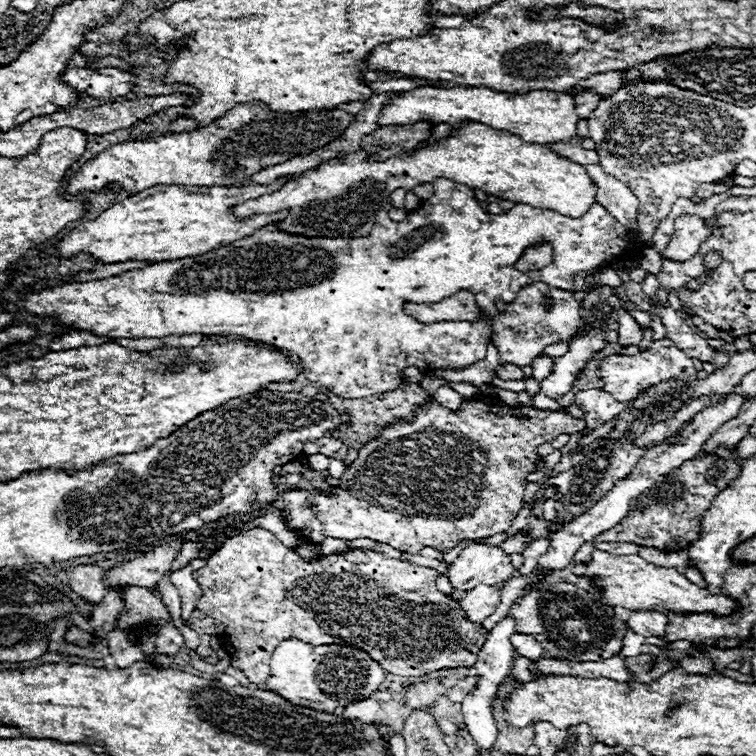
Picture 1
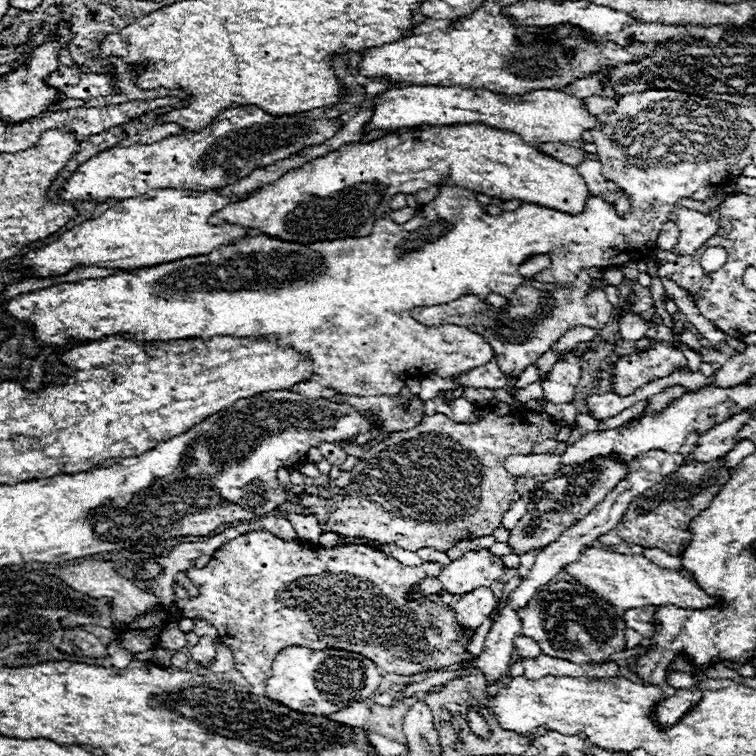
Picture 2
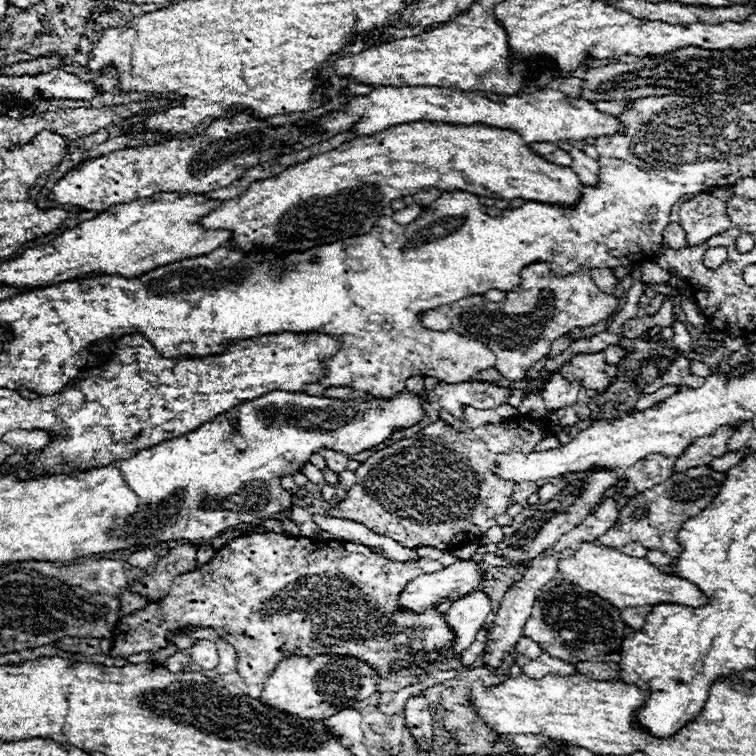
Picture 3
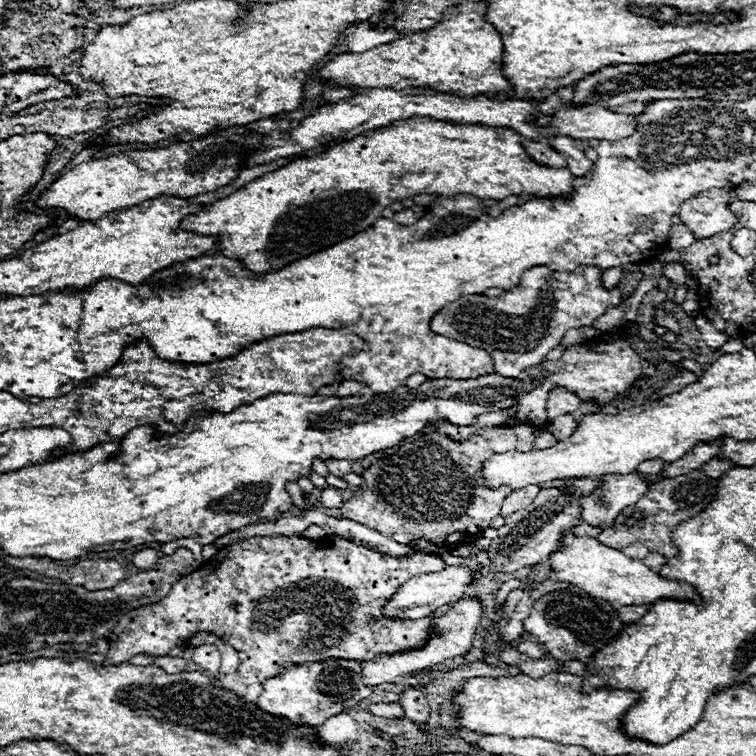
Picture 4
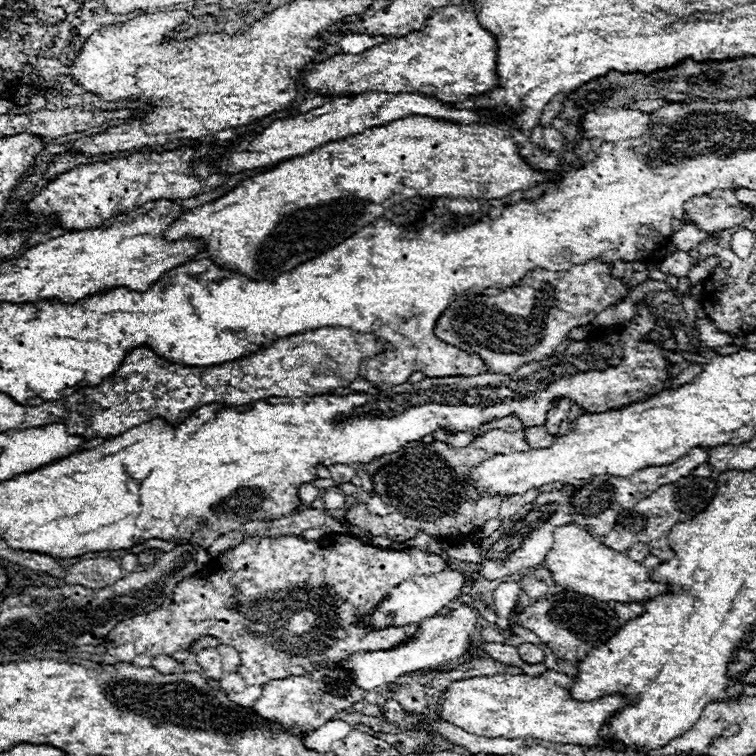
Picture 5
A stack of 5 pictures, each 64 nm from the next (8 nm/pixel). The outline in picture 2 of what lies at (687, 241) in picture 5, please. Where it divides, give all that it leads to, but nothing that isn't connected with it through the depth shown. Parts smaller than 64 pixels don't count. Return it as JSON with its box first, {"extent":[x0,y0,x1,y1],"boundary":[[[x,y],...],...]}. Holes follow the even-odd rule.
{"extent":[656,220,680,250],"boundary":[[[668,220],[668,222],[664,224],[664,228],[662,228],[662,232],[658,234],[656,248],[658,248],[658,250],[670,250],[670,248],[676,244],[678,236],[680,236],[680,230],[676,228],[676,224],[674,224],[672,220]]]}

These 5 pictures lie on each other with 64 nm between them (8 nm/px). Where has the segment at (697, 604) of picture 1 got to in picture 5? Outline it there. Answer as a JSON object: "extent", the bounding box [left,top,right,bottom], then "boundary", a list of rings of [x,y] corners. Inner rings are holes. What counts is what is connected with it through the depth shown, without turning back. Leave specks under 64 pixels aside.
{"extent":[544,526,670,602],"boundary":[[[560,526],[554,534],[554,548],[548,552],[544,560],[544,568],[548,568],[556,580],[556,584],[564,588],[572,588],[580,594],[588,594],[592,598],[600,598],[604,602],[648,602],[660,594],[666,594],[670,588],[666,584],[650,580],[650,570],[640,562],[630,560],[622,552],[614,552],[604,546],[596,538],[592,538],[586,530],[578,526]]]}

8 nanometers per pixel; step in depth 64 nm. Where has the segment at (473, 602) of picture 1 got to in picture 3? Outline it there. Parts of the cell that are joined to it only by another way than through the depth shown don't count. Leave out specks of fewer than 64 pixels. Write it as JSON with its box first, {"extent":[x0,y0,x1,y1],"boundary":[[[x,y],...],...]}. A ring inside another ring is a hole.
{"extent":[446,590,492,652],"boundary":[[[480,590],[454,600],[452,608],[446,612],[446,622],[448,626],[452,626],[456,634],[456,642],[454,642],[456,652],[466,650],[474,642],[476,632],[480,630],[480,626],[484,624],[490,612],[492,612],[490,598]]]}

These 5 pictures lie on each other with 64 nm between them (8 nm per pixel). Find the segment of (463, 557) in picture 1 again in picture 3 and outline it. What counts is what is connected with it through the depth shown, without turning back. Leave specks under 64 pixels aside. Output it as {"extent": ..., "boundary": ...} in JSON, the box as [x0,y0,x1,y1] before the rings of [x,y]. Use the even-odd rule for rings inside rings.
{"extent":[400,560,484,612],"boundary":[[[456,560],[436,574],[424,574],[408,582],[400,604],[412,612],[424,612],[428,606],[438,606],[444,598],[462,598],[480,584],[484,584],[482,562]]]}

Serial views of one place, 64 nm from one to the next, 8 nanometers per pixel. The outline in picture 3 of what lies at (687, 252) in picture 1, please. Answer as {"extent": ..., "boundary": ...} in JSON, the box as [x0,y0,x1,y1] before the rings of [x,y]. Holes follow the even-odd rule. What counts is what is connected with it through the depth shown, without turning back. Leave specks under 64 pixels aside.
{"extent":[680,187,732,246],"boundary":[[[716,187],[680,206],[680,226],[686,232],[688,246],[698,246],[710,236],[728,230],[732,222],[726,216],[726,202],[731,196],[729,188]]]}

